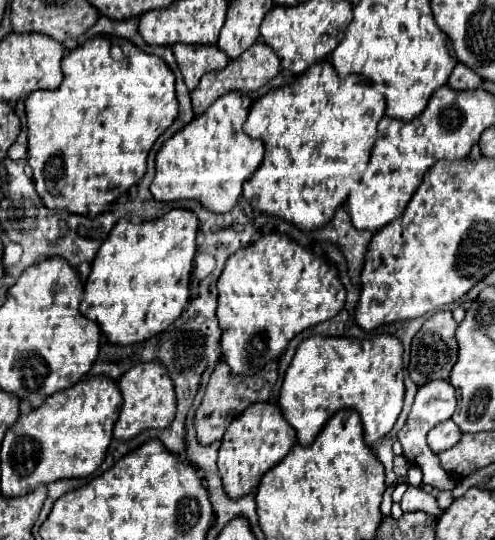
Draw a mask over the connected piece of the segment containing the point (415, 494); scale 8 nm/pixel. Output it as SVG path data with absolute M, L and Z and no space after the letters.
M408 487L400 505L402 505L402 511L424 511L434 517L442 515L442 509L438 509L436 499L430 493L426 493L422 487Z

